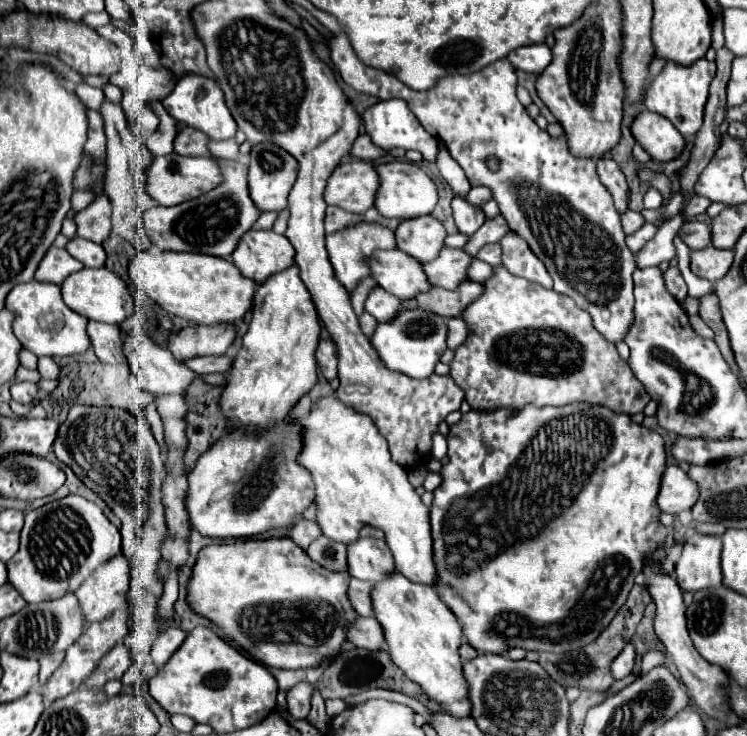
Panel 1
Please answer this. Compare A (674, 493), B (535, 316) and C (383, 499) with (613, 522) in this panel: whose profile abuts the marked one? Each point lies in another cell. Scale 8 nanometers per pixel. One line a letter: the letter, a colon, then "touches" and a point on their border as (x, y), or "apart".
A: touches (658, 490)
B: touches (553, 405)
C: touches (432, 547)

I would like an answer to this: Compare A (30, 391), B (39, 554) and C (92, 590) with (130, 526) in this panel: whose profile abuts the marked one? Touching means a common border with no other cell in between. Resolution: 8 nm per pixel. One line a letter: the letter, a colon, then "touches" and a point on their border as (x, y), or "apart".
A: apart
B: touches (121, 540)
C: touches (129, 577)

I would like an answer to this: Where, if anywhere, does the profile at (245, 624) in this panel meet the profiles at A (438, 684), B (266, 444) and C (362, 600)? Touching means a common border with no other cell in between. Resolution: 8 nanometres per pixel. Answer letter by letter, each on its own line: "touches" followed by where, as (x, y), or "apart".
A: touches (381, 630)
B: touches (238, 537)
C: touches (352, 604)

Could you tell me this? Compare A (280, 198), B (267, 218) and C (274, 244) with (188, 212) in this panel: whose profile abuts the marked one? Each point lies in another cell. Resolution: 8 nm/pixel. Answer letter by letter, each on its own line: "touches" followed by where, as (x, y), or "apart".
A: touches (248, 189)
B: touches (257, 219)
C: touches (238, 243)

